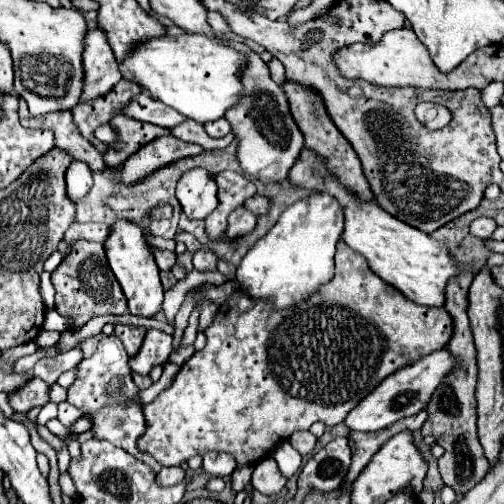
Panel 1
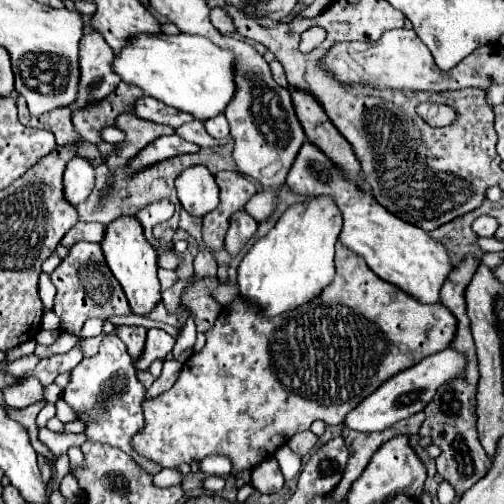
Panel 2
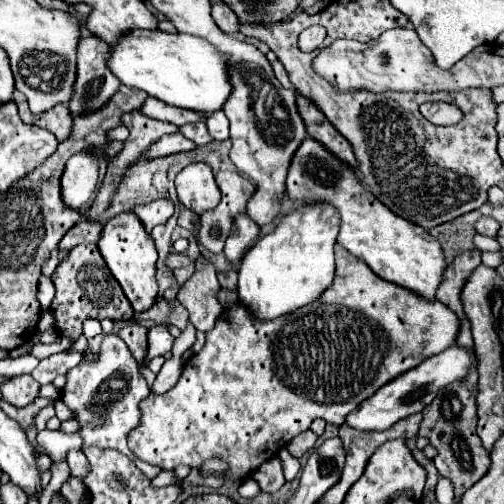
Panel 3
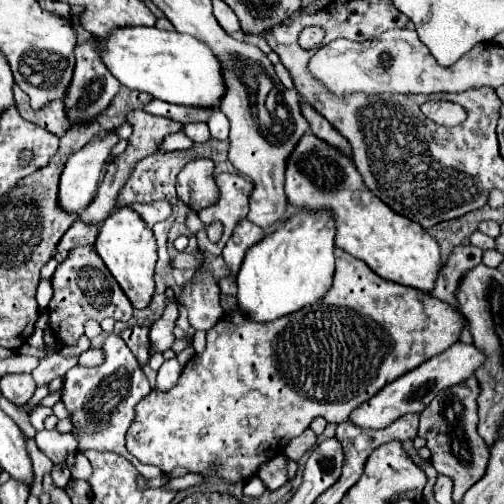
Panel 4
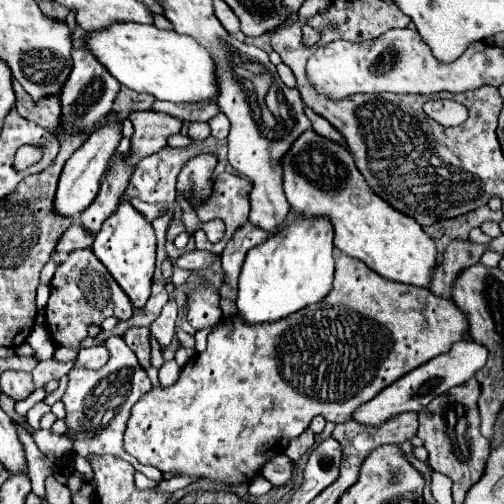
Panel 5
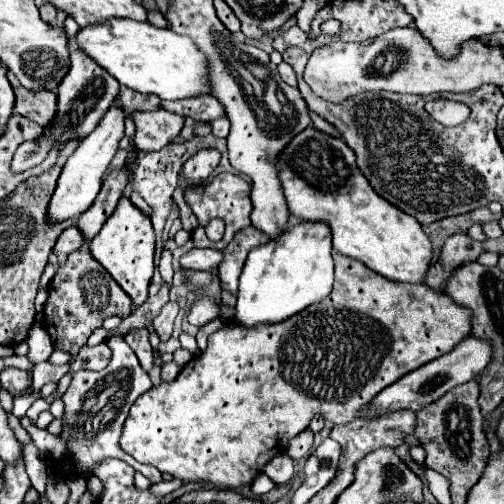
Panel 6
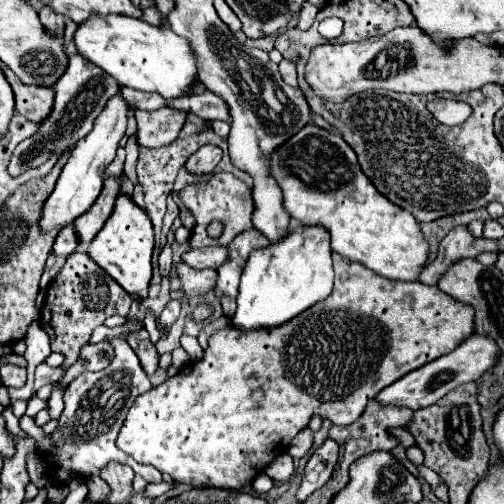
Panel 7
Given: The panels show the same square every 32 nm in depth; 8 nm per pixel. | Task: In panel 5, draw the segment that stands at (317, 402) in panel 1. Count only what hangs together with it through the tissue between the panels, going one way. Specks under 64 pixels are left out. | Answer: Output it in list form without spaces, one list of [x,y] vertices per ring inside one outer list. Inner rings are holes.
[[[334,250],[334,260],[336,260],[334,288],[324,300],[320,300],[320,302],[316,302],[316,304],[312,304],[312,306],[308,306],[308,308],[284,318],[284,320],[278,320],[276,324],[252,324],[252,326],[248,326],[248,324],[240,324],[240,320],[236,320],[236,316],[222,320],[220,326],[208,334],[208,348],[202,354],[198,354],[198,358],[194,356],[182,368],[180,378],[178,378],[176,384],[172,384],[168,388],[164,388],[164,386],[152,388],[148,394],[144,394],[132,406],[132,414],[130,414],[130,420],[126,424],[126,432],[124,432],[124,450],[128,454],[132,454],[140,464],[156,466],[160,472],[166,472],[166,474],[192,476],[192,478],[210,478],[210,480],[224,482],[228,486],[250,484],[250,480],[262,470],[262,466],[268,460],[272,460],[278,454],[284,454],[288,442],[292,438],[300,436],[308,428],[308,424],[310,424],[310,420],[314,416],[322,414],[326,420],[336,422],[336,424],[352,420],[352,414],[362,404],[372,400],[380,390],[384,390],[386,386],[390,386],[392,382],[396,382],[398,378],[408,374],[410,370],[414,370],[414,368],[426,364],[428,360],[448,352],[468,332],[470,322],[468,322],[466,312],[462,312],[450,298],[434,296],[430,292],[430,288],[390,282],[390,280],[382,278],[380,274],[372,272],[366,264],[360,264],[360,260],[352,260],[350,256],[344,256],[342,252],[336,252],[336,250]]]

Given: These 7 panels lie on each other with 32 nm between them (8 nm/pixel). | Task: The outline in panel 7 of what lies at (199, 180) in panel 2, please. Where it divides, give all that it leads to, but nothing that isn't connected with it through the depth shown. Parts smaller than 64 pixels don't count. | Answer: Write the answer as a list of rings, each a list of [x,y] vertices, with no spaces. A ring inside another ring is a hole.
[[[204,144],[200,146],[186,162],[186,168],[194,174],[208,174],[216,168],[216,164],[222,158],[222,150],[214,144]]]

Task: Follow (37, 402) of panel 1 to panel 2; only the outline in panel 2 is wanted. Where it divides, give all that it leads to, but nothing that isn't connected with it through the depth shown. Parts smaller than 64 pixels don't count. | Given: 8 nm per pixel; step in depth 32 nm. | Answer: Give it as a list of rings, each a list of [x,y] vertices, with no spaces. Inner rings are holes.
[[[22,376],[4,388],[4,400],[12,408],[26,408],[42,398],[42,384],[32,376]]]

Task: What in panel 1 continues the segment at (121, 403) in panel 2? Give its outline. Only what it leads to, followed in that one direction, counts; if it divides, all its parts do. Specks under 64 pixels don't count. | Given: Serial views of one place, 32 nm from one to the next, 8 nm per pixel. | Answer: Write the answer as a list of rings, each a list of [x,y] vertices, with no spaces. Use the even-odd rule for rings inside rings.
[[[104,336],[98,344],[98,350],[94,356],[84,358],[78,368],[76,368],[76,380],[68,388],[68,402],[76,406],[78,410],[84,412],[84,416],[90,418],[92,434],[96,440],[108,440],[114,446],[120,446],[128,454],[132,454],[136,460],[148,464],[154,472],[160,472],[162,466],[152,460],[152,456],[138,452],[136,448],[136,438],[144,434],[144,414],[140,406],[140,388],[136,386],[132,378],[132,368],[130,368],[130,356],[120,344],[120,338]]]

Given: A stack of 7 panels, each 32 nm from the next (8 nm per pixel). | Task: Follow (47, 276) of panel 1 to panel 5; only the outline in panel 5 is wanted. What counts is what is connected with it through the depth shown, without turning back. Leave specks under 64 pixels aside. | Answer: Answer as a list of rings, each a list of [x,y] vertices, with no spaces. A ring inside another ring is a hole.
[[[49,284],[39,285],[36,294],[36,306],[38,312],[43,313],[45,311],[46,303],[50,297],[50,292],[51,289]]]

